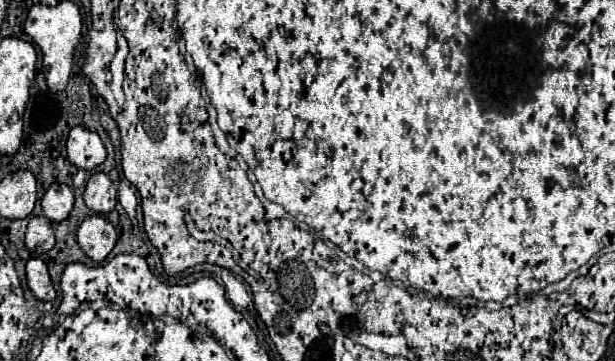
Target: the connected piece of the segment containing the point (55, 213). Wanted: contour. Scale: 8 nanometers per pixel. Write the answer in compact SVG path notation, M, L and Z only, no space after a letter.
M52 183L42 197L44 217L54 223L64 221L70 215L72 205L74 205L74 195L72 195L70 187L62 185L62 183Z

